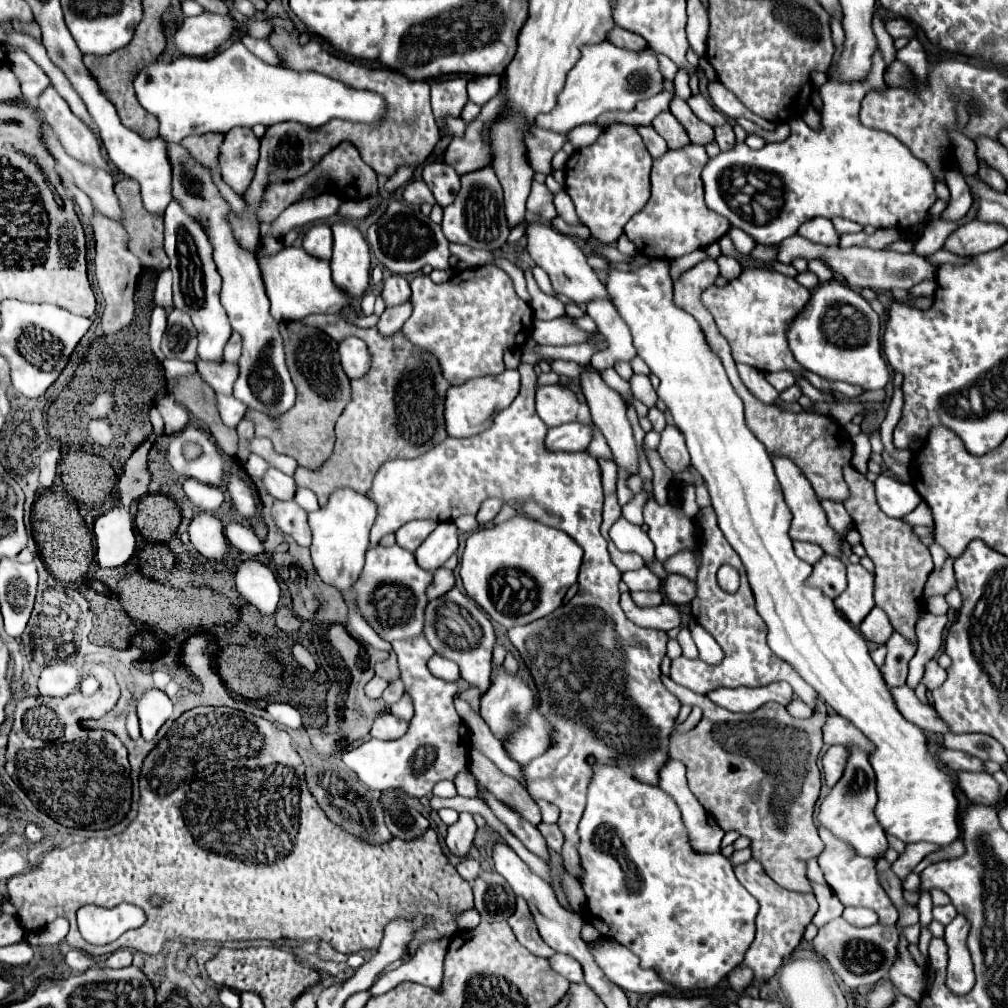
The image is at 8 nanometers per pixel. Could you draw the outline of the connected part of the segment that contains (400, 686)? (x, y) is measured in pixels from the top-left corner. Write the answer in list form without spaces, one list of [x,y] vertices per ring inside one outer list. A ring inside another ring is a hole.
[[[398,679],[389,684],[389,686],[384,690],[381,698],[387,705],[392,706],[401,699],[404,692],[404,684],[400,679]]]

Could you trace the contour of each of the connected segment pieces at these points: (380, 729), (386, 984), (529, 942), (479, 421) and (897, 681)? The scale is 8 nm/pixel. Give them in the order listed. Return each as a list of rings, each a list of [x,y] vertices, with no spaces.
[[[383,715],[383,717],[375,719],[371,737],[383,739],[383,741],[393,741],[393,739],[399,739],[405,731],[407,731],[407,721],[401,721],[395,715]]]
[[[447,937],[439,941],[423,943],[409,963],[403,963],[399,969],[381,975],[373,983],[371,995],[387,993],[401,981],[413,981],[413,983],[421,983],[427,987],[439,987],[441,977],[443,977],[443,957],[447,953],[447,947],[449,947]]]
[[[517,899],[517,909],[509,917],[509,925],[511,925],[517,941],[525,949],[529,949],[533,955],[539,955],[539,957],[555,955],[555,951],[551,947],[547,947],[547,943],[543,943],[543,939],[535,927],[535,917],[531,915],[531,909],[527,907],[525,899]]]
[[[505,369],[501,375],[485,375],[465,381],[463,385],[449,387],[447,401],[445,401],[445,421],[447,421],[447,433],[451,437],[471,437],[479,431],[485,431],[491,427],[497,411],[503,411],[513,403],[513,399],[519,393],[519,371],[517,369]]]
[[[894,631],[890,639],[885,644],[888,653],[881,673],[883,679],[889,687],[899,687],[905,685],[907,679],[907,663],[917,651],[917,643],[911,643],[909,639],[903,639],[903,635]]]

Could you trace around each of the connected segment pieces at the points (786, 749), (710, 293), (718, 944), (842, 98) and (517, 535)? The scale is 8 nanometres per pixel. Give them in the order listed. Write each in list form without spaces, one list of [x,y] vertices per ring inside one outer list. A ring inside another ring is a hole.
[[[663,675],[663,683],[667,689],[679,697],[681,703],[699,705],[703,709],[701,721],[689,733],[673,733],[669,739],[669,755],[679,759],[687,767],[687,781],[693,795],[707,809],[707,813],[717,821],[723,831],[739,831],[741,835],[751,839],[753,859],[759,861],[765,873],[781,887],[789,891],[811,891],[805,863],[809,857],[817,857],[823,849],[823,841],[817,835],[817,827],[813,823],[813,807],[819,799],[821,775],[817,769],[817,755],[823,747],[821,729],[827,721],[827,705],[817,699],[817,709],[809,719],[795,719],[787,713],[787,709],[779,703],[765,703],[753,713],[733,713],[711,699],[697,695],[685,687],[677,687],[669,677]]]
[[[743,269],[741,275],[733,281],[729,281],[725,287],[709,287],[703,291],[701,301],[713,315],[719,333],[727,339],[735,363],[745,363],[755,367],[761,373],[769,371],[795,371],[801,373],[811,385],[815,385],[819,391],[825,393],[839,393],[841,397],[847,399],[857,399],[865,393],[863,387],[855,387],[851,383],[829,383],[809,371],[805,371],[791,355],[787,347],[787,337],[785,329],[787,323],[797,315],[807,299],[811,297],[809,289],[799,285],[793,277],[785,277],[779,271],[769,271],[769,269]]]
[[[595,765],[593,777],[591,777],[591,783],[589,783],[589,791],[587,791],[587,807],[585,807],[585,813],[579,821],[579,835],[581,835],[579,855],[581,855],[581,865],[585,869],[585,877],[581,879],[581,885],[583,885],[585,895],[587,895],[587,913],[593,915],[593,917],[587,917],[587,919],[601,931],[603,937],[611,937],[611,939],[619,941],[621,945],[625,945],[627,949],[631,949],[641,959],[641,967],[653,969],[659,975],[659,979],[663,979],[663,983],[667,983],[667,985],[671,985],[671,987],[675,987],[683,993],[689,993],[689,991],[695,991],[695,989],[701,991],[701,989],[715,987],[719,983],[719,979],[723,979],[731,969],[735,969],[743,961],[743,957],[747,953],[747,947],[751,947],[751,943],[755,939],[755,917],[757,917],[757,911],[759,911],[759,903],[737,881],[731,863],[721,853],[701,855],[701,853],[693,851],[693,847],[689,845],[687,829],[681,821],[679,807],[675,805],[675,801],[663,789],[659,789],[655,785],[635,781],[621,767]]]
[[[877,51],[873,57],[869,79],[865,83],[859,81],[849,85],[839,81],[827,81],[823,85],[817,85],[815,89],[819,91],[825,105],[819,131],[811,129],[803,121],[803,117],[795,117],[787,123],[791,127],[799,127],[799,133],[791,133],[781,143],[767,143],[759,151],[751,151],[745,143],[737,143],[731,151],[719,153],[715,159],[709,159],[701,173],[701,179],[705,183],[707,207],[727,217],[733,227],[743,229],[761,245],[775,245],[783,239],[789,239],[791,235],[797,235],[797,229],[813,217],[843,217],[861,225],[873,225],[877,229],[893,227],[903,231],[905,235],[911,231],[913,225],[923,223],[931,205],[937,201],[935,177],[929,171],[927,163],[917,159],[897,137],[885,131],[867,129],[859,121],[861,101],[871,89],[879,89],[881,85],[885,85],[883,73],[885,63],[881,53]]]
[[[517,513],[503,523],[489,529],[477,529],[469,535],[461,557],[461,581],[473,601],[477,601],[497,623],[511,629],[541,619],[561,605],[565,591],[577,581],[581,557],[583,549],[567,533]],[[505,567],[525,573],[535,583],[533,589],[525,589],[525,601],[519,601],[521,589],[491,587],[493,575]]]

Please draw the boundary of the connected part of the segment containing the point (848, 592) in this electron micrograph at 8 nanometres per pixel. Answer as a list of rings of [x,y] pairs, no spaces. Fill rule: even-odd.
[[[847,565],[847,581],[847,589],[833,601],[847,621],[859,627],[873,609],[873,575],[863,565]]]

